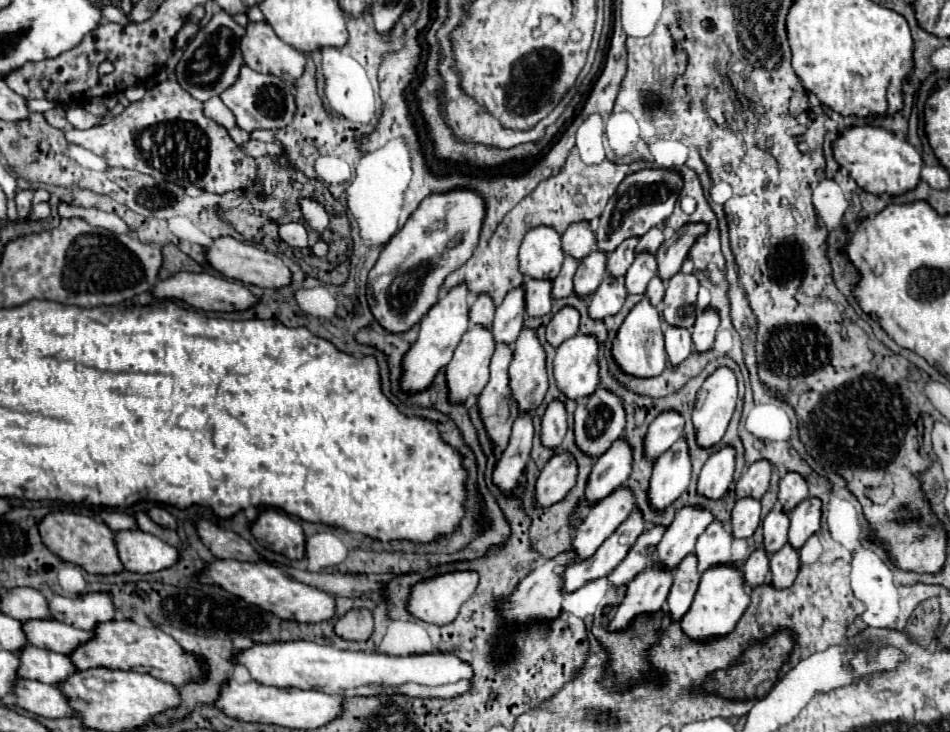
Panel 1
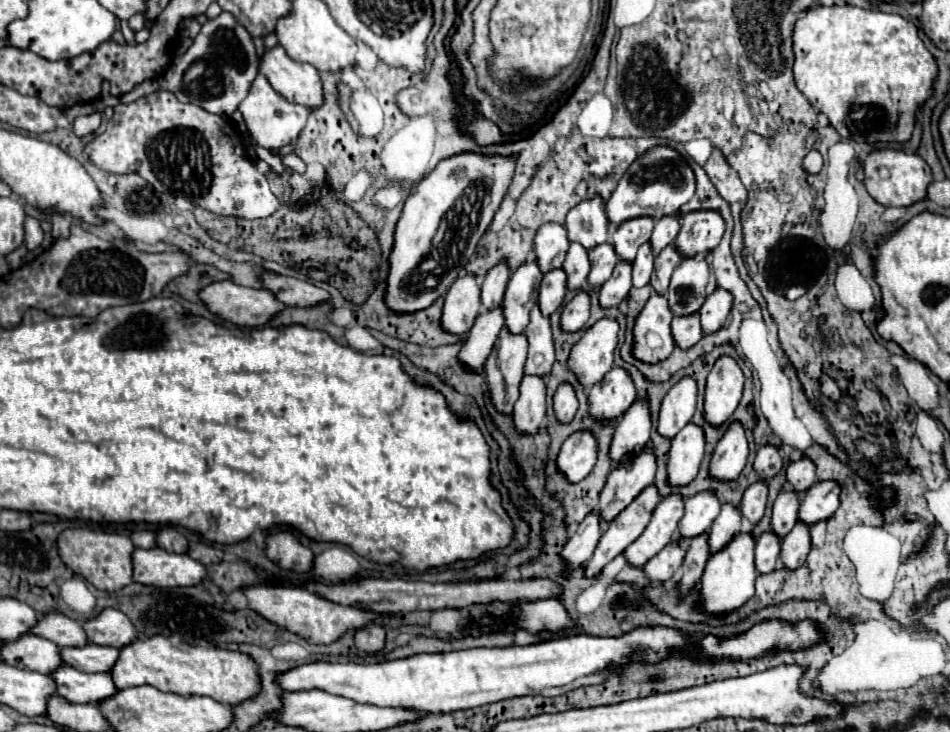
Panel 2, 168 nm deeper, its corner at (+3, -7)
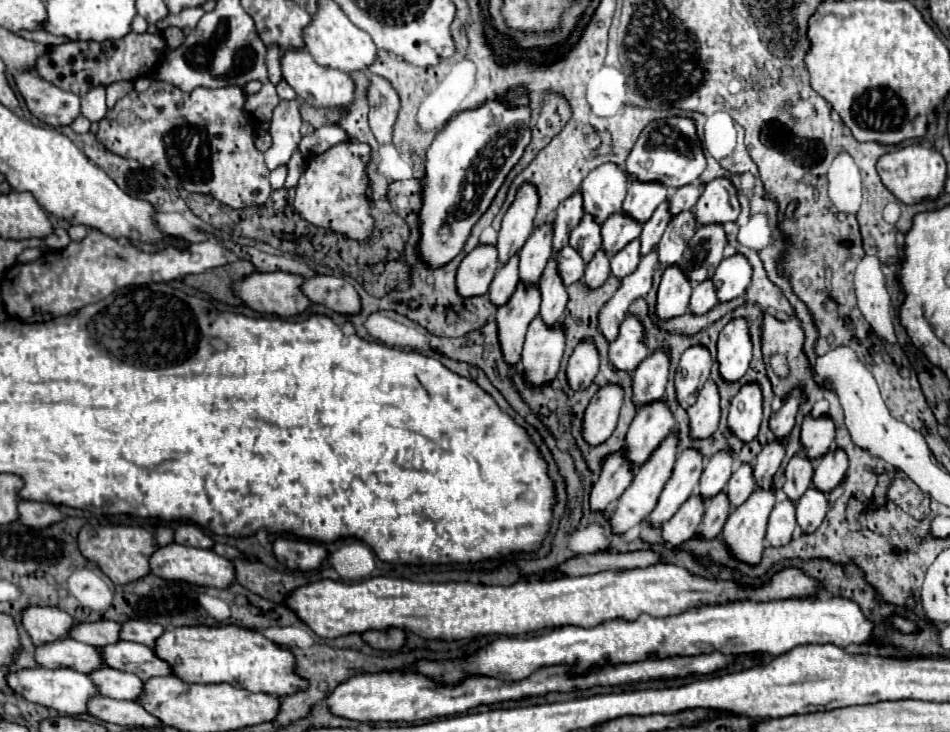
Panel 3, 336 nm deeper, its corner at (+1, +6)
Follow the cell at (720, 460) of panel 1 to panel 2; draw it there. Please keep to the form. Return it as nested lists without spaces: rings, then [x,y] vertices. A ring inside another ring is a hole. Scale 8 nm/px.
[[[740,421],[730,423],[722,439],[718,441],[712,463],[710,463],[710,475],[722,481],[736,479],[740,471],[744,469],[748,459],[748,441],[744,435],[744,427]]]

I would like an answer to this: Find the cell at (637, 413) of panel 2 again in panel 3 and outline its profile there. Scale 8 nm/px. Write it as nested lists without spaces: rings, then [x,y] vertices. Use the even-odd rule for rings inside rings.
[[[658,350],[648,356],[632,374],[632,402],[636,408],[658,402],[664,396],[668,382],[668,356],[666,350]]]

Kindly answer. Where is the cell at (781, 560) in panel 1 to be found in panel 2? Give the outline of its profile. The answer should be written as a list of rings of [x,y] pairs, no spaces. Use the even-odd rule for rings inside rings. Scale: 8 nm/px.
[[[798,521],[794,529],[782,539],[782,561],[784,567],[796,569],[806,561],[806,555],[810,553],[810,525],[804,521]]]

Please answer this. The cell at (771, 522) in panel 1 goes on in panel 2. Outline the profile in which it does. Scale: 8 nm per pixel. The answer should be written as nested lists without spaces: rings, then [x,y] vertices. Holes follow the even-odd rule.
[[[782,489],[774,501],[772,509],[772,531],[780,537],[788,535],[790,529],[798,521],[798,509],[800,509],[800,495],[792,489]]]

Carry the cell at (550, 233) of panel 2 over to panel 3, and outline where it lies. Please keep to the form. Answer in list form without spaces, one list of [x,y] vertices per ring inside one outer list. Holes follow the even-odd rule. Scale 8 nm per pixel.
[[[574,194],[566,198],[558,208],[556,208],[556,218],[554,218],[554,230],[552,230],[552,248],[564,248],[568,244],[568,236],[574,226],[582,220],[582,196]]]

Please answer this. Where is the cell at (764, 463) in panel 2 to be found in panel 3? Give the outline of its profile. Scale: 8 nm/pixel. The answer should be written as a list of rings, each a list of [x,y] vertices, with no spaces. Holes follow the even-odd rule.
[[[792,392],[788,402],[782,404],[780,412],[774,418],[770,418],[770,430],[774,434],[774,440],[786,440],[788,438],[788,434],[794,428],[794,416],[796,416],[798,404],[800,404],[800,392]]]

